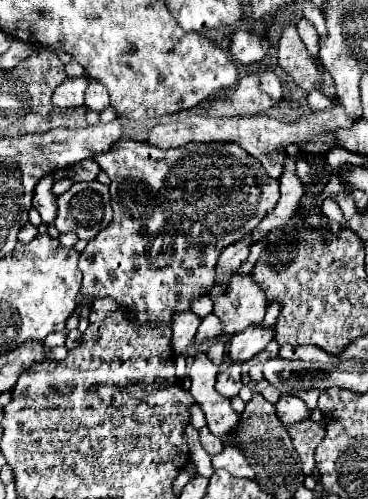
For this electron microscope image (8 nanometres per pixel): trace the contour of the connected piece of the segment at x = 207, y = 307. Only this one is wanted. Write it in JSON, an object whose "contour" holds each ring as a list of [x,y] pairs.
{"contour":[[[199,296],[191,302],[191,312],[197,314],[199,318],[205,318],[207,314],[211,314],[211,310],[213,310],[213,302],[209,296]]]}

